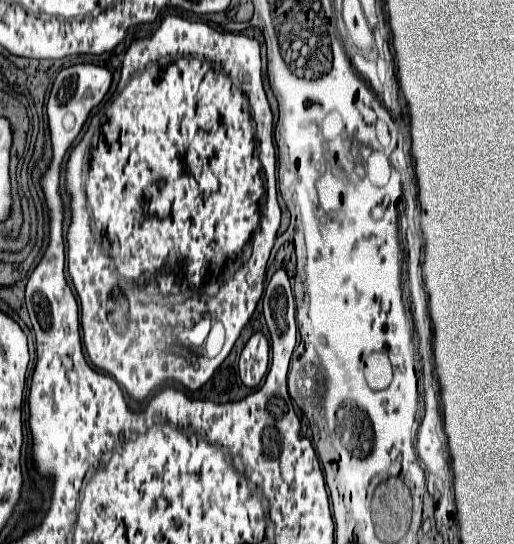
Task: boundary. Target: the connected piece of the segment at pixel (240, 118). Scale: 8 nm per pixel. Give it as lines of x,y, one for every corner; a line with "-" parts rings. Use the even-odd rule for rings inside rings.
166,16
154,36
134,40
130,44
122,70
136,68
142,68
142,72
134,72
134,76
130,76
130,80
116,94
116,98
106,104
98,126
100,130
92,130
92,134
82,138
80,144
70,150
66,160
64,188
70,198
70,226
66,234
70,258
66,260
68,274
82,304
80,326
86,354
98,370
116,378
116,382
128,392
134,402
142,402
154,392
158,392
162,386
166,386
166,382
176,382
196,392
226,360
236,340
240,338
240,332
250,322
265,288
266,266
276,240
276,232
280,228
280,206
276,200
274,180
276,160
258,160
254,128
250,120
250,102
246,100
246,96
266,96
262,88
260,44
254,38
232,32
216,32
202,22
186,22
180,16
-
76,160
82,160
82,188
78,184
-
252,236
252,260
246,260
246,264
242,264
242,268
238,268
216,294
220,302
216,318
226,324
226,342
222,352
212,360
198,356
192,356
188,360
184,356
164,350
132,350
130,330
118,330
108,320
108,302
114,294
120,294
114,290
140,290
148,296
158,296
158,292
162,292
160,286
164,280
170,280
170,286
204,282
206,274
210,270
216,270
216,266
226,268
228,260
244,260
250,244
248,238

